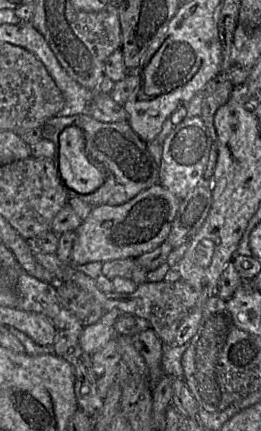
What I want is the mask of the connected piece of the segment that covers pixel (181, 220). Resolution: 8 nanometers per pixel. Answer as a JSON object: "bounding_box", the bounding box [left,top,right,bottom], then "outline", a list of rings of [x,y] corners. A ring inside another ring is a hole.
{"bounding_box":[166,181,212,249],"outline":[[[211,181],[200,184],[180,199],[166,242],[172,249],[188,243],[205,222],[212,205]]]}

